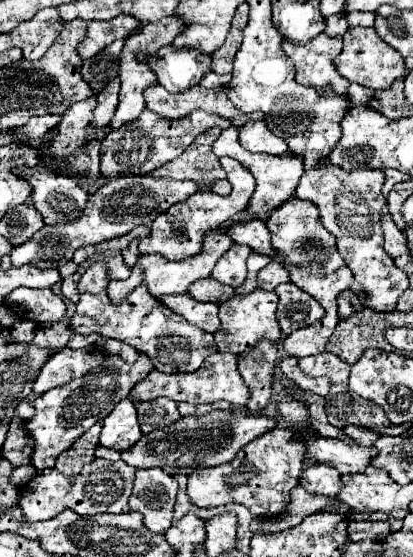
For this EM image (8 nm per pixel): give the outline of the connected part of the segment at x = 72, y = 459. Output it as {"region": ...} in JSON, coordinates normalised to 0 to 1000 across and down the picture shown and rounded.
{"region":[[[230,759],[220,767],[220,774],[211,774],[186,795],[182,803],[172,803],[162,813],[143,817],[138,831],[133,831],[133,842],[138,846],[153,846],[157,853],[182,853],[196,846],[201,835],[220,831],[230,820],[225,820],[225,810],[230,803],[240,799],[240,777],[245,777],[245,759]]]}

